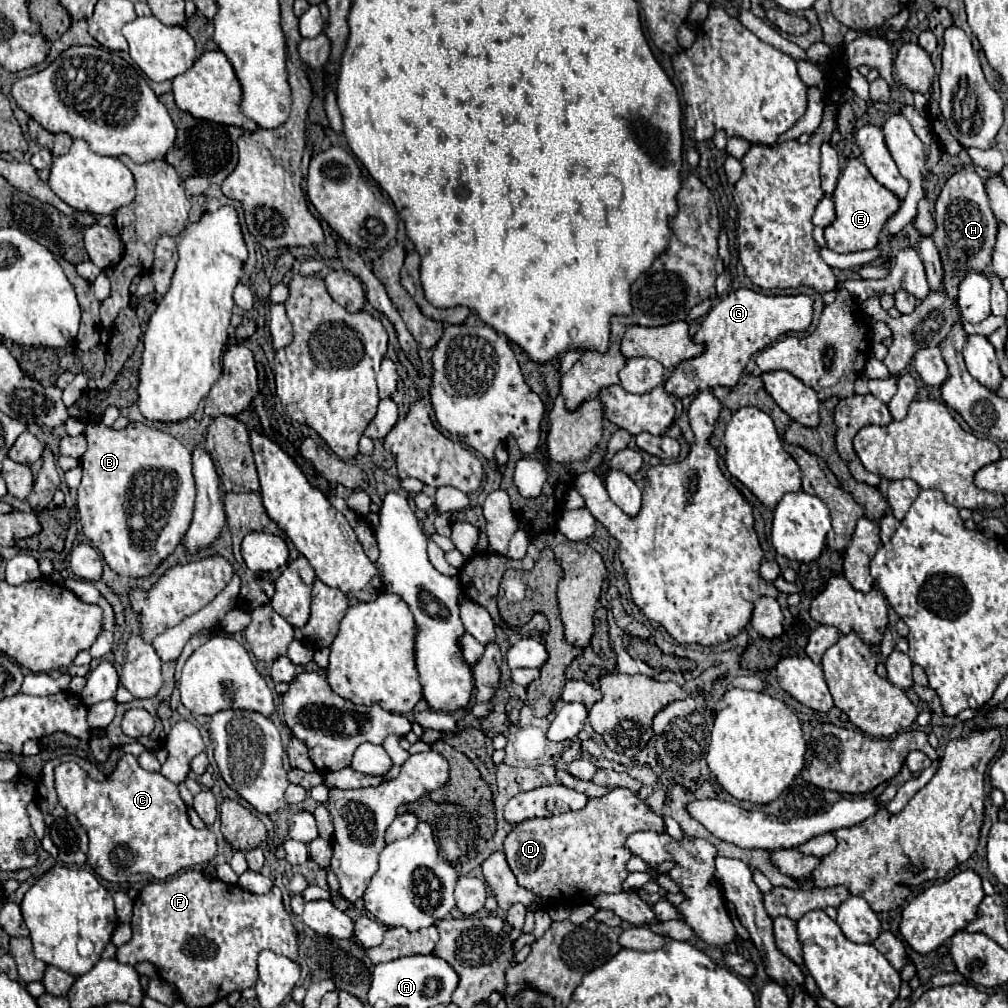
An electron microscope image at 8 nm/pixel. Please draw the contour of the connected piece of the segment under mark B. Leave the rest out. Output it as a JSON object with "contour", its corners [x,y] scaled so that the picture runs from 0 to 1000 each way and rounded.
{"contour":[[[136,418],[120,428],[108,426],[102,420],[88,420],[84,436],[88,443],[80,453],[82,477],[76,485],[76,509],[82,529],[90,541],[102,549],[104,559],[114,568],[130,574],[144,574],[174,547],[189,521],[193,499],[189,447],[174,434]]]}

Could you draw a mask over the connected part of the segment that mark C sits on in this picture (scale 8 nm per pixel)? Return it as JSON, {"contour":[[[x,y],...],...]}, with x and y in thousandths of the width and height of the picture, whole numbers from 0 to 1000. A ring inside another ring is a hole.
{"contour":[[[128,747],[120,751],[112,769],[102,777],[88,773],[88,769],[82,763],[78,763],[76,757],[61,757],[55,763],[55,783],[59,789],[59,797],[68,807],[72,807],[86,824],[88,828],[86,856],[104,874],[110,876],[164,874],[166,870],[178,866],[180,862],[189,862],[193,858],[207,856],[215,848],[213,828],[207,822],[197,824],[188,816],[186,801],[178,791],[178,781],[160,767],[150,767],[138,761],[136,753]]]}

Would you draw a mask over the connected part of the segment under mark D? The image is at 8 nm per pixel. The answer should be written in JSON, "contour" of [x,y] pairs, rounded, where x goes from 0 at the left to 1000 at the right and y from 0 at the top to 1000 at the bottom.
{"contour":[[[608,783],[594,793],[584,793],[582,799],[574,805],[561,805],[555,809],[539,811],[539,813],[523,813],[513,816],[507,826],[501,830],[499,844],[503,856],[513,870],[513,876],[537,892],[549,896],[557,890],[570,890],[570,898],[586,896],[592,886],[614,886],[616,876],[624,868],[620,856],[626,852],[626,846],[618,840],[620,832],[630,824],[658,824],[658,811],[646,805],[630,787],[624,783]]]}

